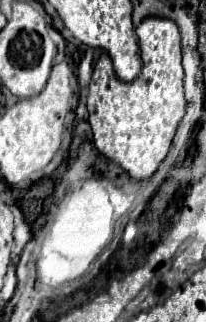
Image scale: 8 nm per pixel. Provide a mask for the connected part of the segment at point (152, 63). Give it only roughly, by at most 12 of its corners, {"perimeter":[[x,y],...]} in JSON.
{"perimeter":[[137,27],[143,69],[93,67],[88,123],[103,157],[149,179],[185,115],[181,37]]}

